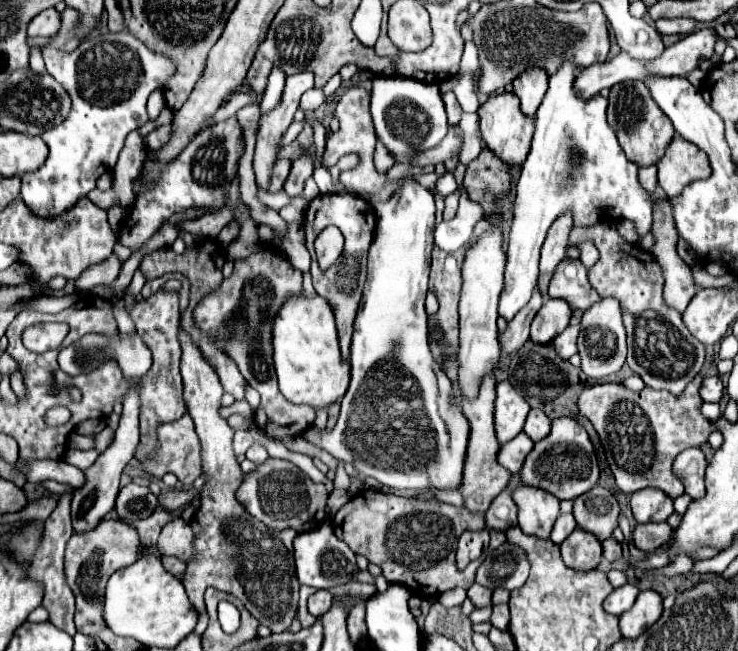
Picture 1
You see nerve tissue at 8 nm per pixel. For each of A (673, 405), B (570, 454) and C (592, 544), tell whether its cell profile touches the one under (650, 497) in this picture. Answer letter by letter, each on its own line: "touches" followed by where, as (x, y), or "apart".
A: touches (655, 488)
B: apart
C: apart

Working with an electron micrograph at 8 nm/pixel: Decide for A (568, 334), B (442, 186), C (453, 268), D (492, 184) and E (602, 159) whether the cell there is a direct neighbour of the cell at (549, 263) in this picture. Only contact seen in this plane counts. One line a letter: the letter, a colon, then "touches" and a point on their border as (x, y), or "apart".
A: apart
B: apart
C: apart
D: apart
E: touches (545, 239)

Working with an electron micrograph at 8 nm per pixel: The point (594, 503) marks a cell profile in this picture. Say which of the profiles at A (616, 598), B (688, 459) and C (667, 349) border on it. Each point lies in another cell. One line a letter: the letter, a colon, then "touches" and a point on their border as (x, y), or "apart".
A: apart
B: apart
C: apart

